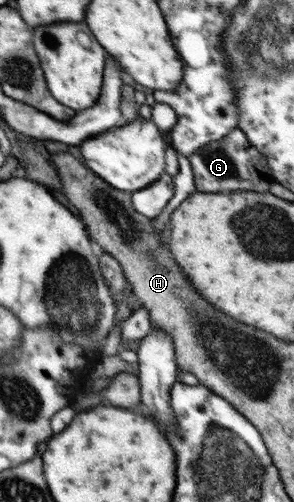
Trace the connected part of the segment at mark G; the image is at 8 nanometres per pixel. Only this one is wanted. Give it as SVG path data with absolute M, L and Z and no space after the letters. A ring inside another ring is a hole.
M238 127L225 137L212 141L198 149L189 161L194 173L196 191L201 193L259 192L269 191L274 177L266 157L248 142L247 136Z

